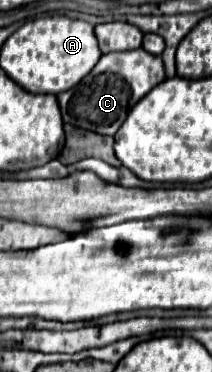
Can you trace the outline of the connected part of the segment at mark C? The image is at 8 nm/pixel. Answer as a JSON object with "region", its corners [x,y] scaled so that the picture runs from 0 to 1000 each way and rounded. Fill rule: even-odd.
{"region":[[[670,126],[604,142],[481,148],[453,180],[349,239],[274,255],[302,331],[425,347],[481,363],[547,363],[547,352],[604,315],[604,298],[774,212],[783,196],[764,153],[717,148]]]}

